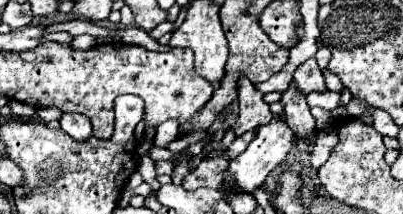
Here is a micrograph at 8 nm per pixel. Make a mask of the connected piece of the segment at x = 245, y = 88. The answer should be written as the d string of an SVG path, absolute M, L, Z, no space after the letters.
M243 76L239 80L239 120L233 126L235 136L241 136L249 130L269 124L271 112L269 106L263 102L263 94L255 90L255 86Z

